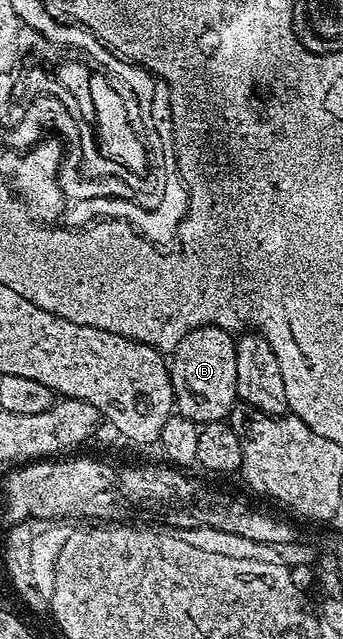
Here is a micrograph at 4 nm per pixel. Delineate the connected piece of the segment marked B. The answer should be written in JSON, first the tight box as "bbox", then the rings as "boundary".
{"bbox":[168,325,239,427],"boundary":[[[215,325],[196,327],[178,346],[168,361],[174,403],[181,416],[192,419],[201,427],[213,421],[225,421],[239,404],[236,391],[235,334]]]}

